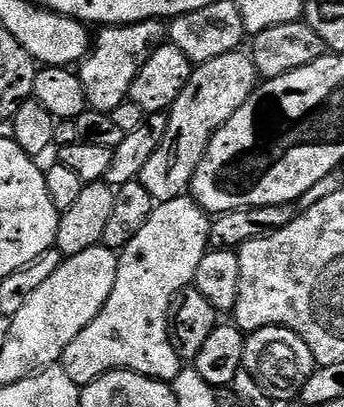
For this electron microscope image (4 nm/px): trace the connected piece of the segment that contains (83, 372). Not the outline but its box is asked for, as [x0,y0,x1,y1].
[61,195,212,386]

